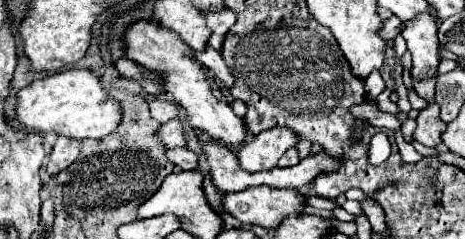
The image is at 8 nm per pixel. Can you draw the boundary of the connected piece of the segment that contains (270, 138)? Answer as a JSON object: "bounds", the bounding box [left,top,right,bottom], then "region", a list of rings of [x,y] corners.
{"bounds":[239,128,299,172],"region":[[[271,128],[247,140],[239,150],[239,162],[247,172],[271,170],[277,160],[293,146],[297,146],[299,136],[289,128]]]}

